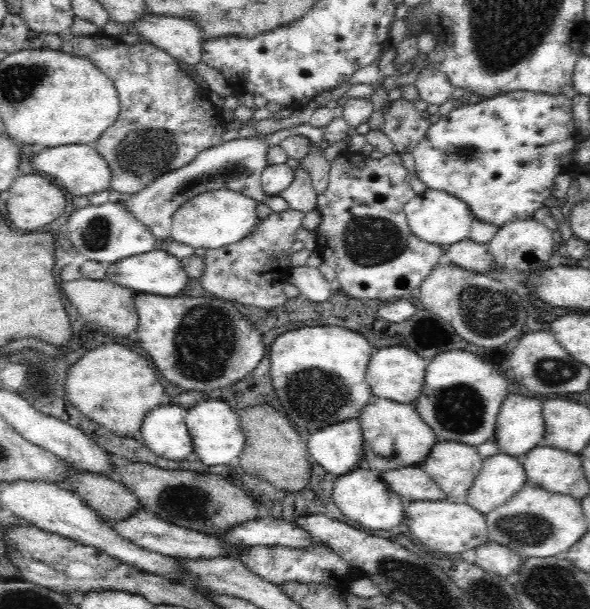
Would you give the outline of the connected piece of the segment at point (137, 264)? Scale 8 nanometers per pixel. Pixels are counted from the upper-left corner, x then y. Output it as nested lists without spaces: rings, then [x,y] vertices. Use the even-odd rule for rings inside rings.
[[[159,248],[149,253],[116,261],[107,268],[104,279],[137,293],[140,291],[140,293],[152,293],[152,295],[162,295],[162,297],[174,297],[184,289],[184,285],[192,285],[192,280],[186,276],[180,260]]]

